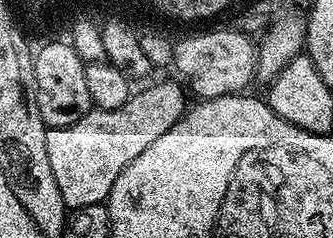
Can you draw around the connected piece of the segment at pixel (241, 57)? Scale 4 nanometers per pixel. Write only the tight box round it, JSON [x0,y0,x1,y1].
[172,27,257,99]

